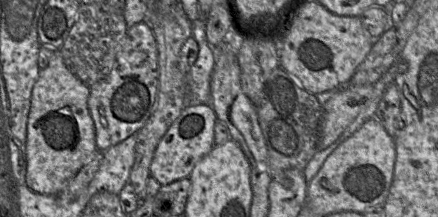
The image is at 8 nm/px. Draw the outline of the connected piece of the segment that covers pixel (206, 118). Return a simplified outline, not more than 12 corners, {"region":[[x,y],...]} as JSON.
{"region":[[209,103],[182,110],[150,165],[161,186],[190,177],[215,146]]}

